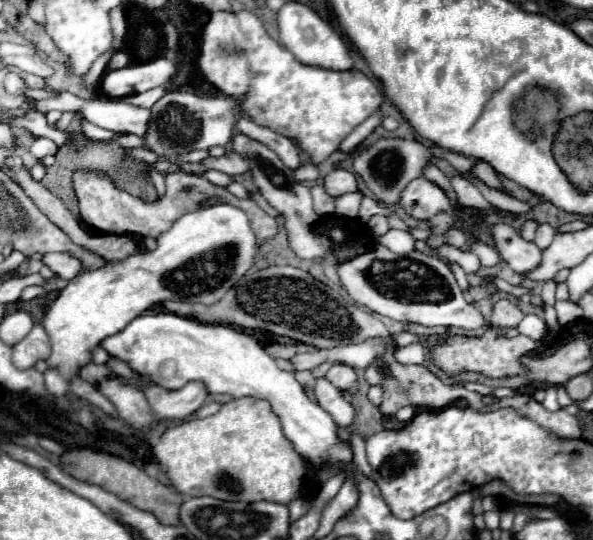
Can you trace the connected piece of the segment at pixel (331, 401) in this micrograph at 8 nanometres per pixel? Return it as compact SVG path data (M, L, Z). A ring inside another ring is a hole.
M319 378L317 386L315 386L315 394L317 394L319 406L333 416L333 420L337 422L337 425L344 427L346 423L354 421L355 407L349 400L343 398L343 394L329 380Z

